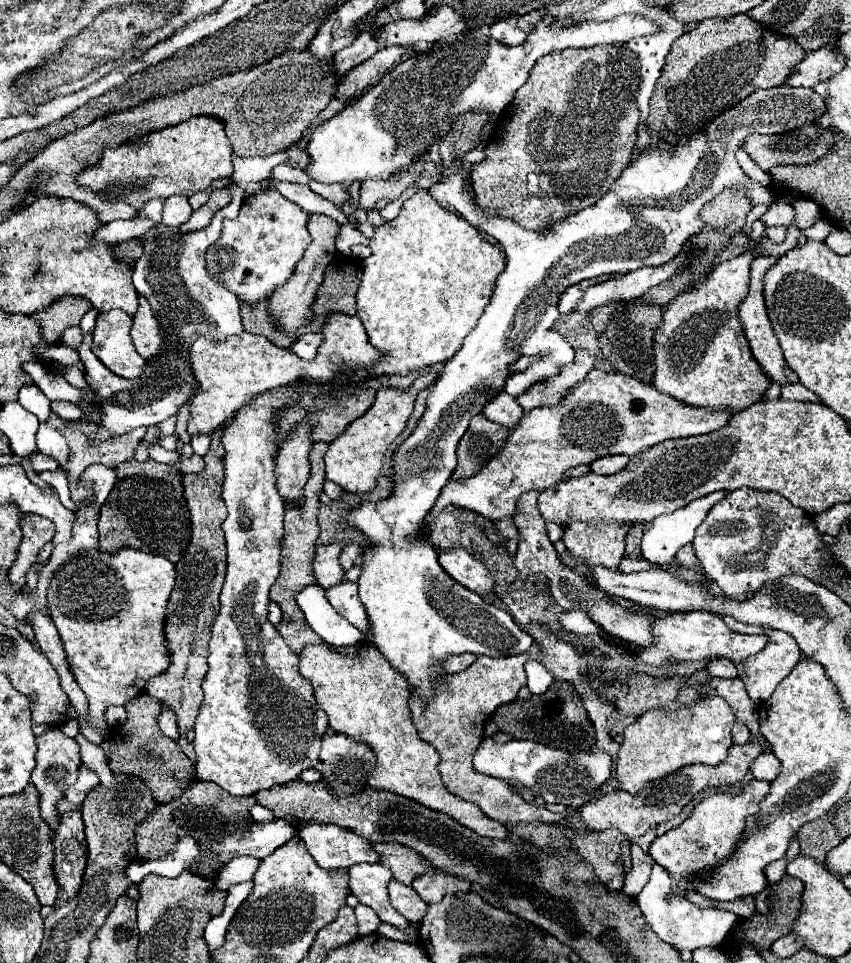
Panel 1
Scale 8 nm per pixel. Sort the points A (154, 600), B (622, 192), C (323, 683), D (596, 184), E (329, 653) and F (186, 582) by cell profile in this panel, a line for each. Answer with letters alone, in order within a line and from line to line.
A
B
C E
D
F

